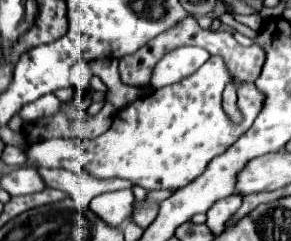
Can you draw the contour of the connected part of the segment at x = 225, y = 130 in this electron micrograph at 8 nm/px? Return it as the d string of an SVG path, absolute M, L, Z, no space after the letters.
M210 57L190 77L156 89L136 99L126 109L120 109L104 135L90 141L50 139L32 145L26 155L38 167L64 167L70 171L86 169L94 177L120 177L144 189L182 189L204 173L212 157L222 155L248 131L248 127L252 127L264 105L264 93L258 93L254 83L238 81L238 93L242 93L238 95L238 107L244 115L244 123L238 127L232 125L222 111L222 91L234 81L236 79L230 69L226 69L224 59Z

